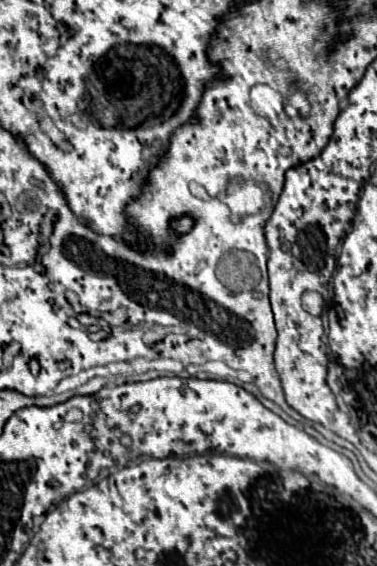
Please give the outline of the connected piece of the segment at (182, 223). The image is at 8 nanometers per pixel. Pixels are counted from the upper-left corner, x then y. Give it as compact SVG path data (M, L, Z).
M179 215L179 217L173 217L169 221L169 229L175 233L175 235L185 235L193 229L193 217L191 215Z

